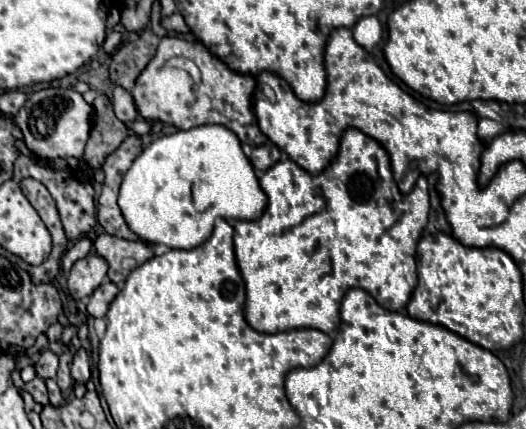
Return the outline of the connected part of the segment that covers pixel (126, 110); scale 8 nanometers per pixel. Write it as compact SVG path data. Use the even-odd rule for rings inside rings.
M115 86L115 90L113 90L113 108L115 108L115 116L125 124L131 124L139 118L133 96L121 86Z

